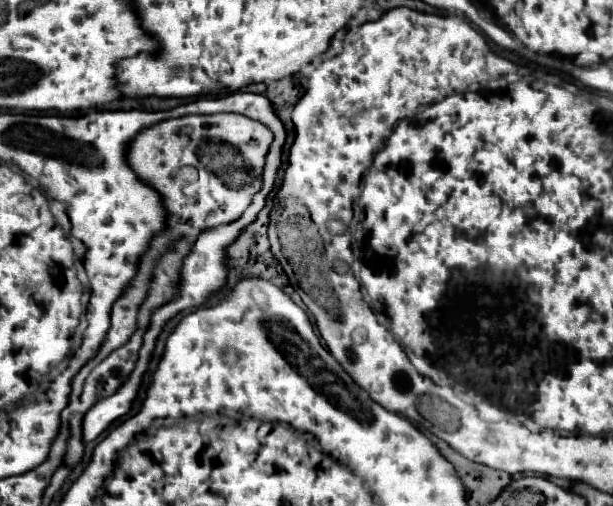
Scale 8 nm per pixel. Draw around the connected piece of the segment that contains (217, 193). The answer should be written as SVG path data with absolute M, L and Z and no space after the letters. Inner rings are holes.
M237 113L185 115L185 117L177 117L177 119L165 119L161 123L155 123L151 127L145 127L143 131L139 131L127 145L127 163L143 183L151 185L161 195L163 207L167 211L165 225L169 229L199 229L199 233L201 233L203 229L211 229L211 227L239 219L241 213L249 207L253 193L261 185L259 171L263 171L265 155L269 151L267 143L271 143L271 141L273 139L271 139L269 129L245 115L237 115ZM249 135L253 135L253 139L257 139L255 147L249 145ZM203 139L219 139L221 143L231 143L247 159L247 163L251 163L251 167L255 167L257 177L251 179L251 183L247 187L241 187L239 191L231 191L231 187L223 187L223 183L219 183L219 179L215 179L215 175L211 175L207 169L199 167L197 149L201 147ZM189 165L199 171L199 179L197 179L195 187L181 189L175 175L179 173L181 167L189 167Z

